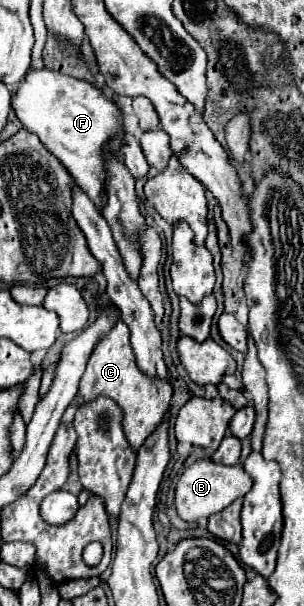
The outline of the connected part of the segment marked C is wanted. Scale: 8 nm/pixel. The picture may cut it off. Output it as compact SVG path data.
M119 320L115 328L103 336L103 340L95 346L85 374L81 376L79 390L77 390L77 408L93 402L99 396L107 396L117 402L117 406L123 410L123 432L129 442L129 446L137 452L147 436L151 436L157 426L163 422L163 416L169 408L169 394L173 394L169 382L159 382L159 380L147 380L141 376L139 368L135 368L135 358L129 346L129 328Z

